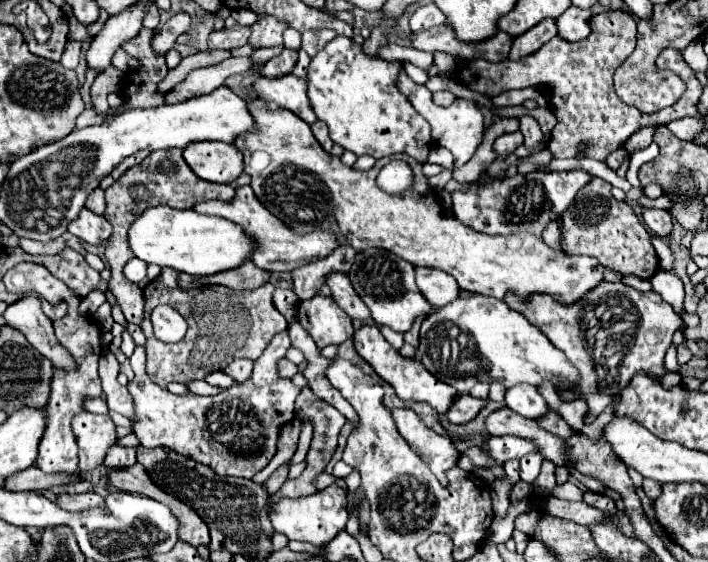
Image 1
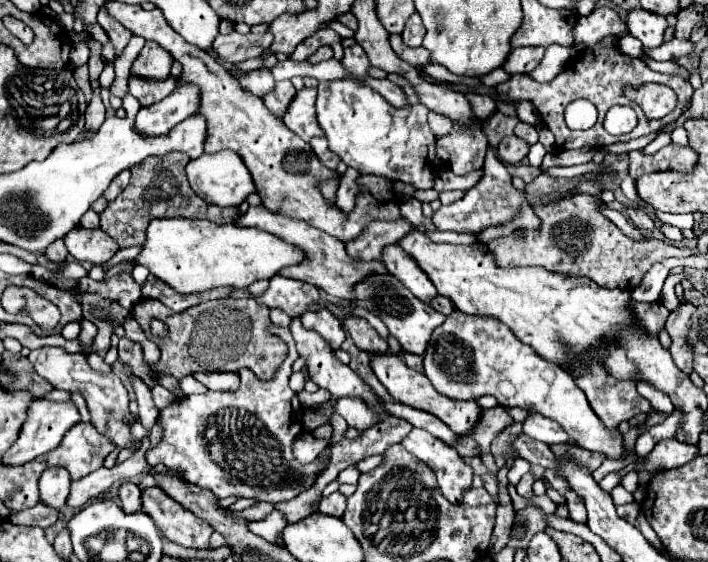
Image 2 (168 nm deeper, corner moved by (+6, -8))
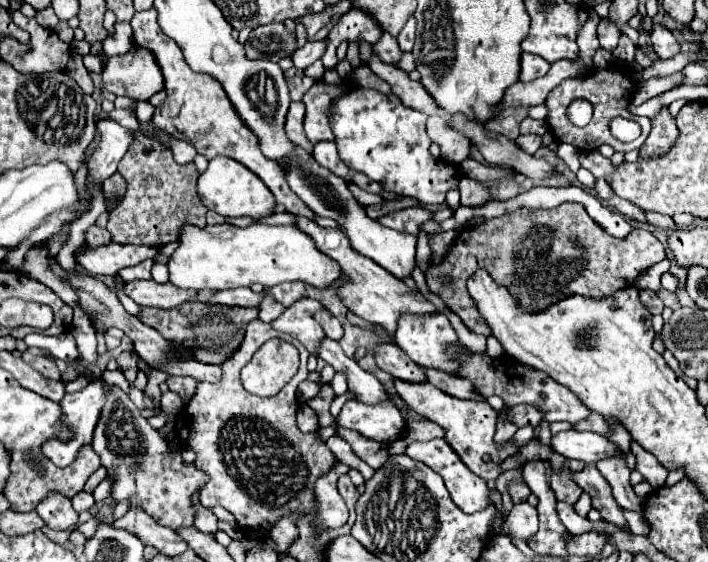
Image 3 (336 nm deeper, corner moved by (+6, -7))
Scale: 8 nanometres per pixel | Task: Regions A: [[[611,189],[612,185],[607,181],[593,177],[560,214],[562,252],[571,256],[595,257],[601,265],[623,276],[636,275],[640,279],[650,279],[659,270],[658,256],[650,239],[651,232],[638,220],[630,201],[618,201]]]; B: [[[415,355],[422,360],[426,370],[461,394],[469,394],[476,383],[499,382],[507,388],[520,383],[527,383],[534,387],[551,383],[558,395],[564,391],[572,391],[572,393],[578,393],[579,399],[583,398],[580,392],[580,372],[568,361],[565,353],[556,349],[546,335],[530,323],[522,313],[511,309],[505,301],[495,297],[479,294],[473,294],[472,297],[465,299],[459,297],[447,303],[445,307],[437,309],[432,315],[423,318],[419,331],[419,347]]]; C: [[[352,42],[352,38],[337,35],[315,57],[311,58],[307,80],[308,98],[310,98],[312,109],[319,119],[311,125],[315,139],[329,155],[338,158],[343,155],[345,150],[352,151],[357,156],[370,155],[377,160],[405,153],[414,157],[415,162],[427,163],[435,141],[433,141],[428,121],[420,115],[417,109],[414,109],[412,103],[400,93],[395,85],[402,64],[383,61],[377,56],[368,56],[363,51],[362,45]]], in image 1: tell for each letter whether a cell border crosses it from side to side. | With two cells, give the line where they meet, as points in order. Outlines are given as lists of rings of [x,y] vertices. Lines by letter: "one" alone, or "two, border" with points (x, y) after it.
A: one
B: one
C: two, border (318, 120), (321, 120), (326, 125), (329, 136), (344, 150)

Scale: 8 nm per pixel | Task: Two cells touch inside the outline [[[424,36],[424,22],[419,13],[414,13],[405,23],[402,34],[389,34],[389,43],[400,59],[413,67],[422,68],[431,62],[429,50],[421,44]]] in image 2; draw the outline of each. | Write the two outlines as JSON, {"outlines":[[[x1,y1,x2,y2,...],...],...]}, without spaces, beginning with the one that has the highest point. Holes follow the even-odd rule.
{"outlines":[[[414,13,408,18,408,22,405,23,404,30,402,31,401,37,408,47,418,47,423,42,425,36,424,22,419,13]],[[389,34,389,43,396,55,413,67,422,68,431,62,430,52,422,44,418,47,405,46,401,34]]]}

